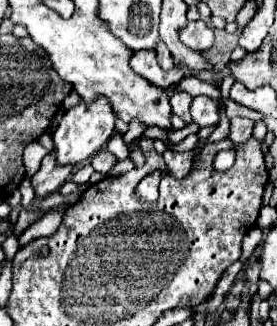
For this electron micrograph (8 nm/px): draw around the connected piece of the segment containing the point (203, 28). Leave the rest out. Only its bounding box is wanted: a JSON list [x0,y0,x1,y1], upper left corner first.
[179,21,215,51]

